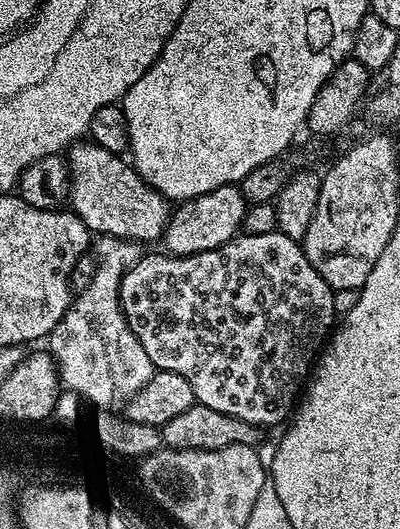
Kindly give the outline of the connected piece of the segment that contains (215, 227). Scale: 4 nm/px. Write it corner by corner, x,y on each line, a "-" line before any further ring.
230,185
211,189
211,193
203,193
194,199
186,199
180,204
181,207
172,212
169,217
169,224
165,226
163,236
164,250
170,255
194,255
204,251
219,251
223,244
230,243
237,238
245,222
245,212
247,210
247,200
245,194
241,192
240,186

